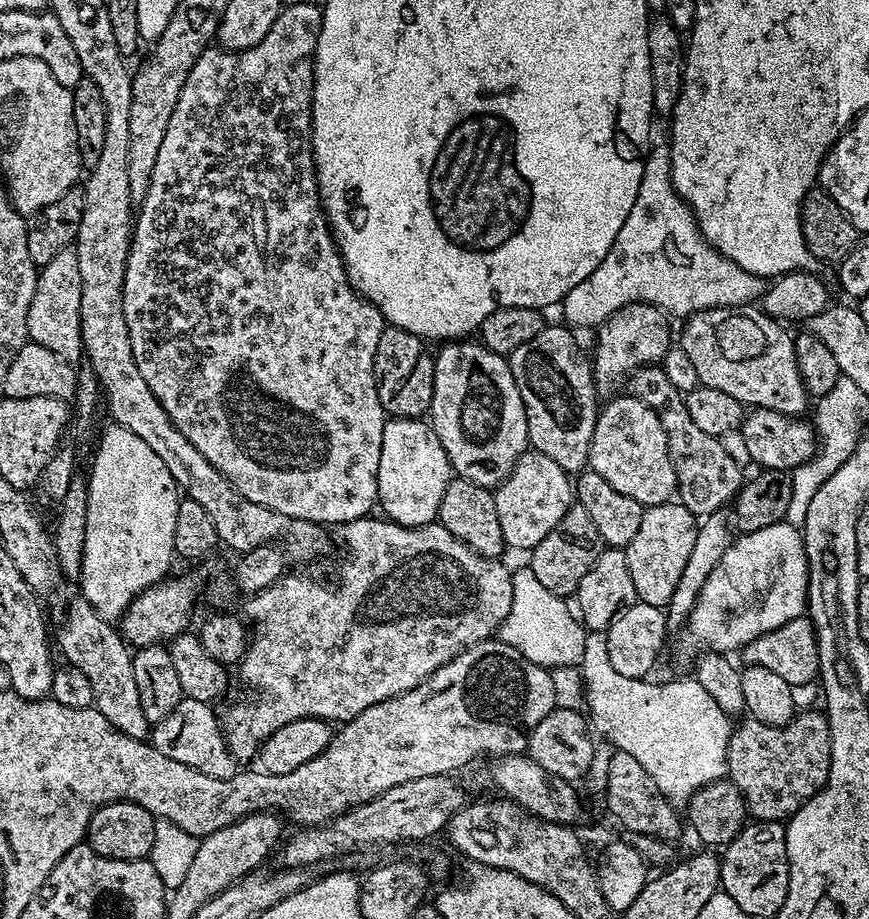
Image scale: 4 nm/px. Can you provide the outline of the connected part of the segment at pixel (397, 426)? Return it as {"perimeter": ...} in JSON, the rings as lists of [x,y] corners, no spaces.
{"perimeter":[[[388,418],[382,430],[382,458],[378,458],[378,508],[387,519],[409,530],[431,524],[440,515],[442,494],[454,479],[452,464],[431,423],[424,418]]]}

